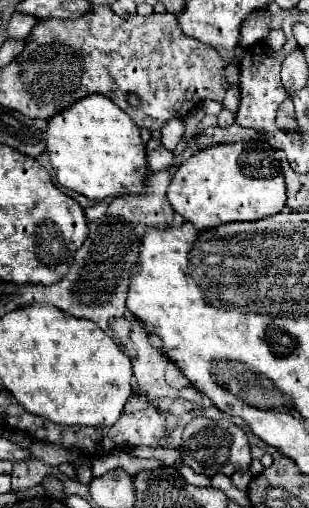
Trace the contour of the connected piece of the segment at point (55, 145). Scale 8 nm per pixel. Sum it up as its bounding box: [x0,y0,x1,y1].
[44,96,146,202]

